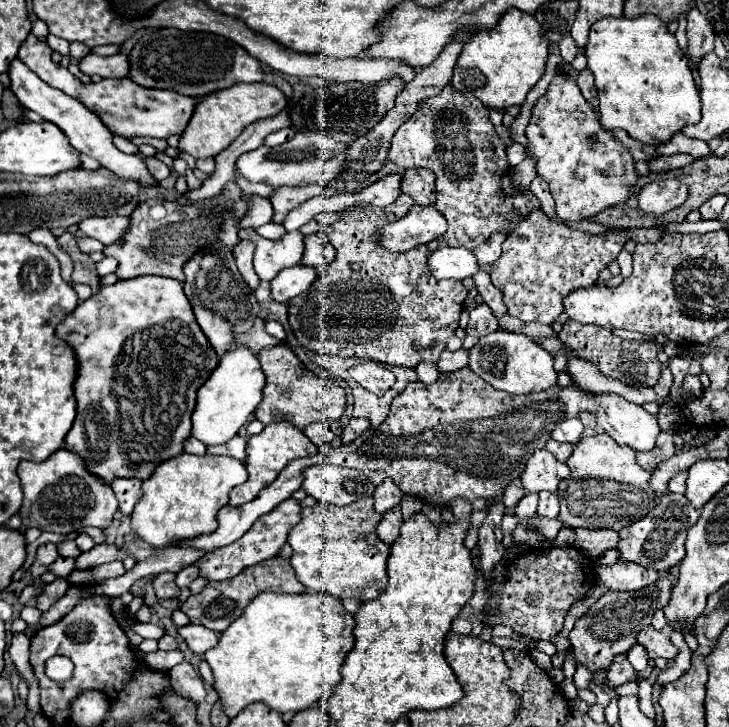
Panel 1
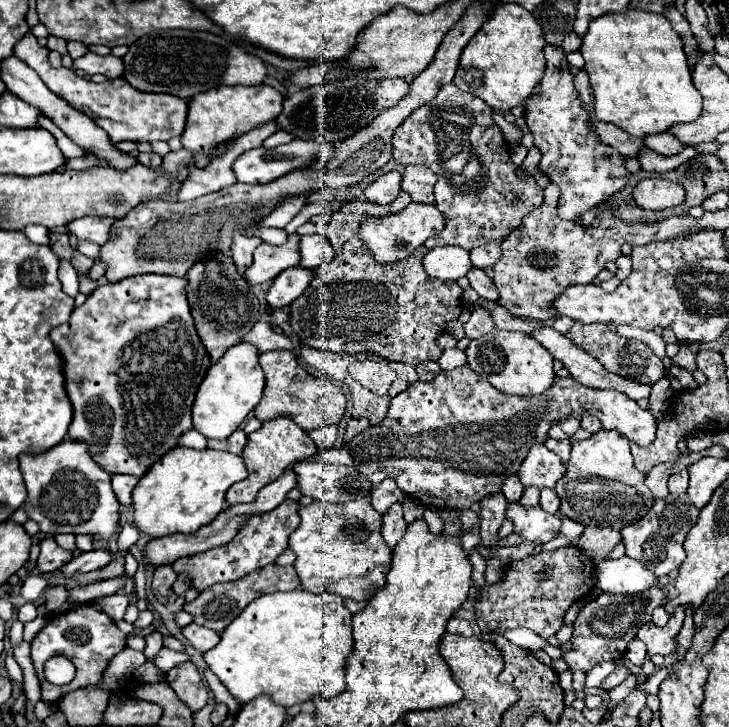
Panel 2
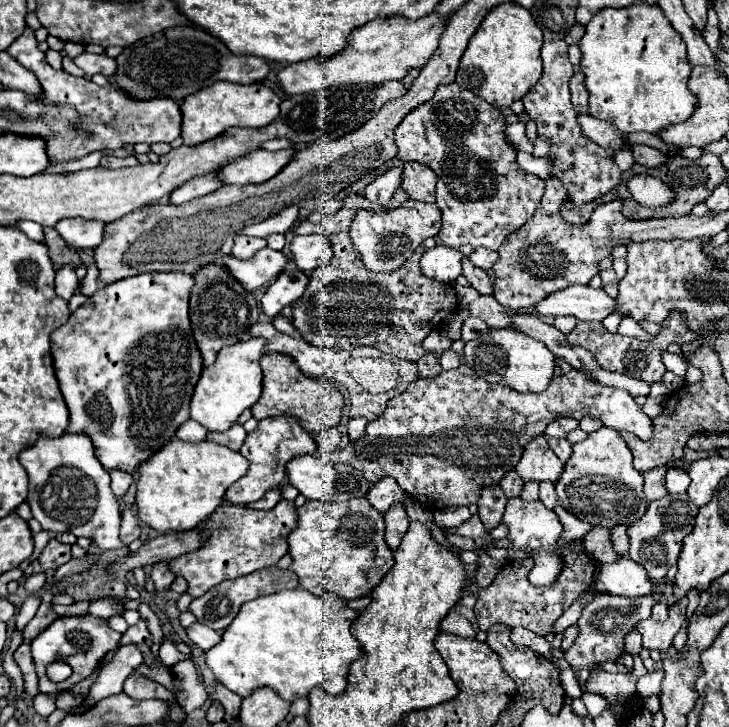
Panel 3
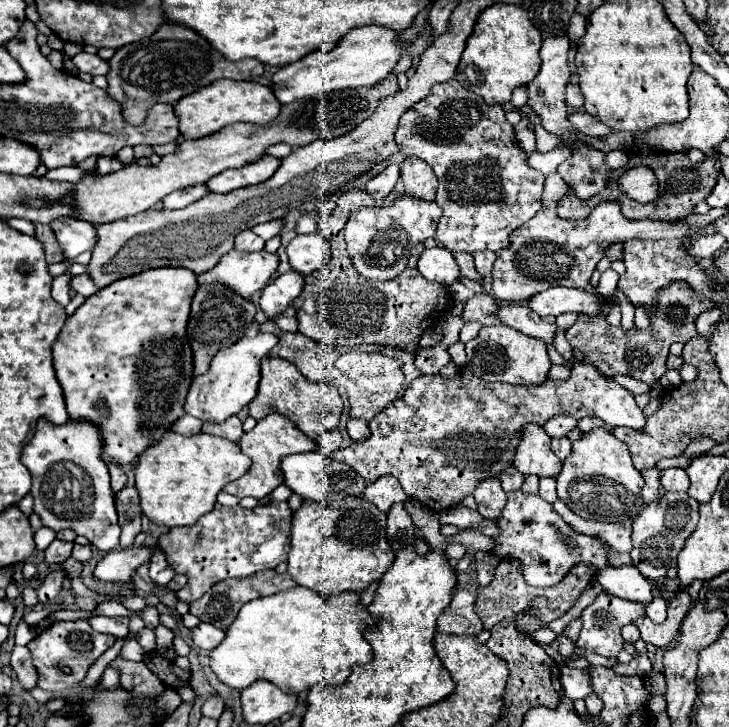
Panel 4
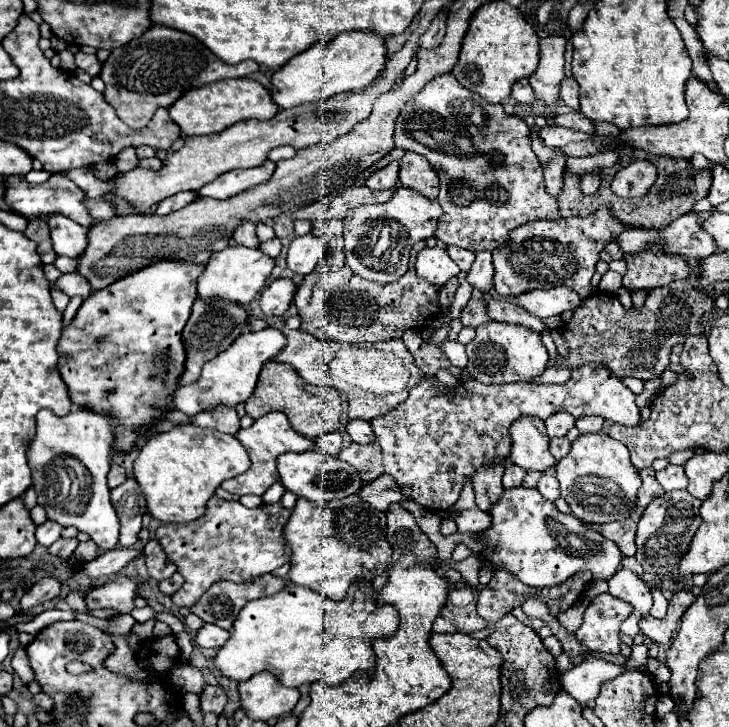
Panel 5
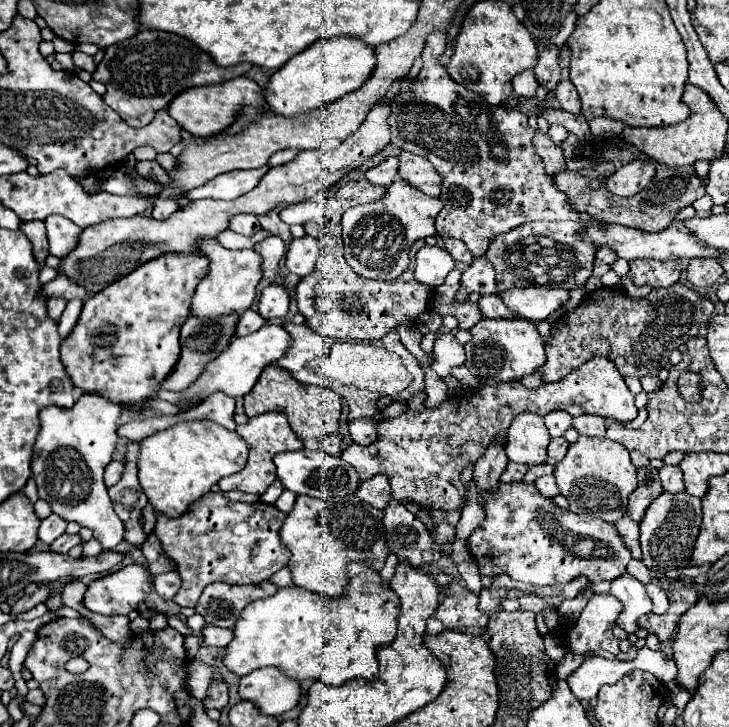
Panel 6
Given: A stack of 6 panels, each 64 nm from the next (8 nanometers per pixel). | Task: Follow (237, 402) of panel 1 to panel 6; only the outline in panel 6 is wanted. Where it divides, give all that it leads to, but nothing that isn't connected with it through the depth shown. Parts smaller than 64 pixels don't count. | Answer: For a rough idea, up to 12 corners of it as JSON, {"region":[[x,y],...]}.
{"region":[[280,324],[232,338],[172,404],[212,392],[244,396],[280,360],[292,336]]}

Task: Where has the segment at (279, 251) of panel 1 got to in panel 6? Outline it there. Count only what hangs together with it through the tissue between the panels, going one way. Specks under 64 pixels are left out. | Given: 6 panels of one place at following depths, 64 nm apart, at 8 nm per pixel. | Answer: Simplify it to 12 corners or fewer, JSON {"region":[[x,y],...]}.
{"region":[[198,240],[210,272],[190,316],[216,320],[248,310],[262,280],[254,250]]}

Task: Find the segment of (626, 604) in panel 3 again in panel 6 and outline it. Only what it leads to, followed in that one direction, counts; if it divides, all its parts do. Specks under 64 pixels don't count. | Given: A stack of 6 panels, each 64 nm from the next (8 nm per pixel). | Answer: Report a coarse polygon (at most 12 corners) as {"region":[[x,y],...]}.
{"region":[[594,594],[564,644],[574,654],[620,654],[612,634],[622,604]]}

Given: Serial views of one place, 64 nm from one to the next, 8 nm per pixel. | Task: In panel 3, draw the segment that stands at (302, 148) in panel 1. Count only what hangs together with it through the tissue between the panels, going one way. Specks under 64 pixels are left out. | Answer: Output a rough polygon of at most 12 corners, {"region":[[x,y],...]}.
{"region":[[256,150],[218,172],[226,184],[260,184],[290,162],[282,152]]}

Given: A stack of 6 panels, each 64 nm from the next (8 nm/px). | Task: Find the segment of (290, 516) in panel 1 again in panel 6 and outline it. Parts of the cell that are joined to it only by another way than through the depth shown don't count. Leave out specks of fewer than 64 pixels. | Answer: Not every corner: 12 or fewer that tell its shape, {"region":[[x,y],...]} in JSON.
{"region":[[206,492],[154,534],[196,606],[212,582],[260,584],[288,564],[276,506]]}

